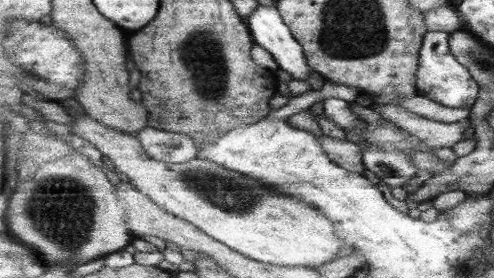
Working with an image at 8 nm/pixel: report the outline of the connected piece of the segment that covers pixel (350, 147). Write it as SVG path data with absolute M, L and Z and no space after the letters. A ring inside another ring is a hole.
M327 135L319 137L325 151L339 166L360 174L365 173L367 165L365 164L364 149L355 141L335 139Z

